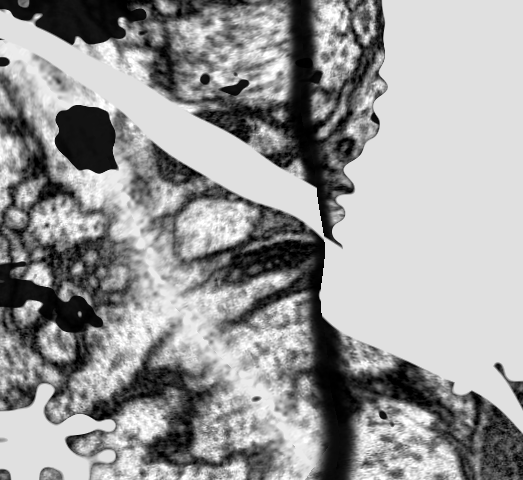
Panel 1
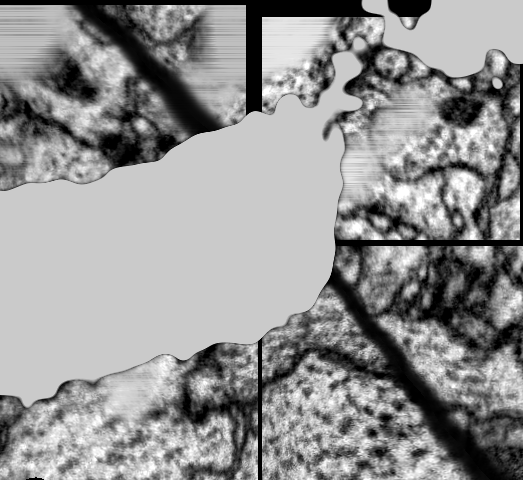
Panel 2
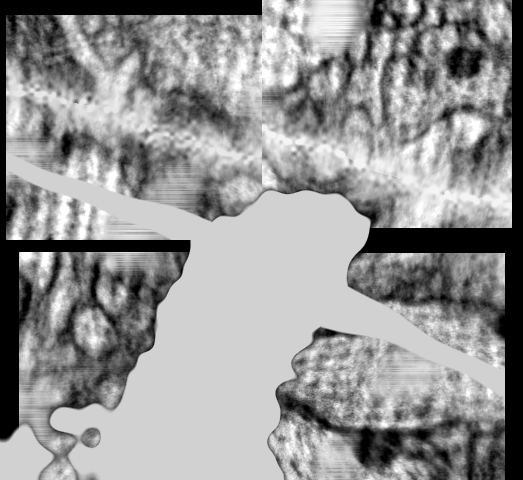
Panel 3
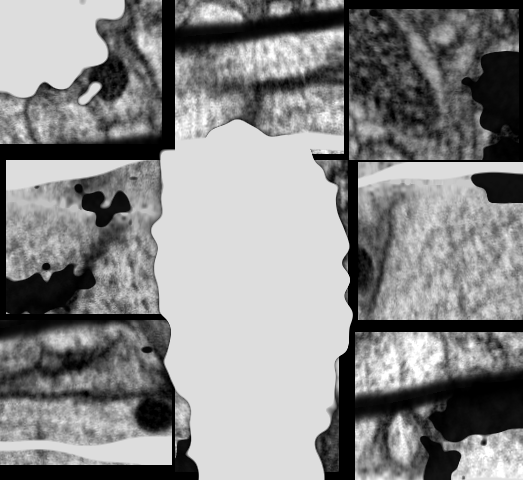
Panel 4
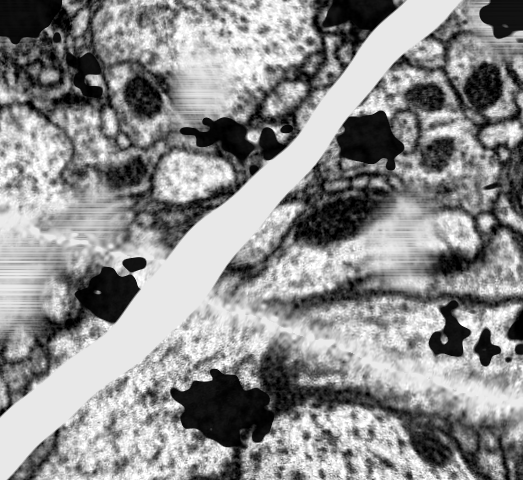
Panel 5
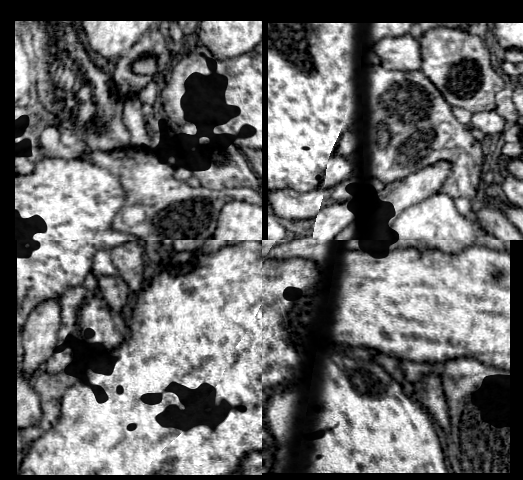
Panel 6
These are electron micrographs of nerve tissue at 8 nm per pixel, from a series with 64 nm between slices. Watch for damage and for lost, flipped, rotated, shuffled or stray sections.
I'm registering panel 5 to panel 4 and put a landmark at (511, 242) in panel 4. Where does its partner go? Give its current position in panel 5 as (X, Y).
(171, 438)

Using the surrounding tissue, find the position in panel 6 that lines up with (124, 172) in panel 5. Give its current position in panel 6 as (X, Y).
(191, 214)

